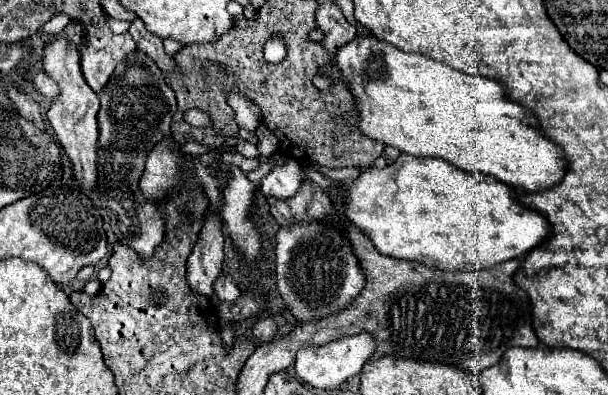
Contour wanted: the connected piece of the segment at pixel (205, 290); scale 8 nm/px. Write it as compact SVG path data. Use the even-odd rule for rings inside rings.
M207 218L199 240L195 242L193 252L187 260L187 282L191 290L199 292L205 298L213 298L213 304L219 304L219 298L213 294L213 284L221 276L223 240L225 238L219 218Z

